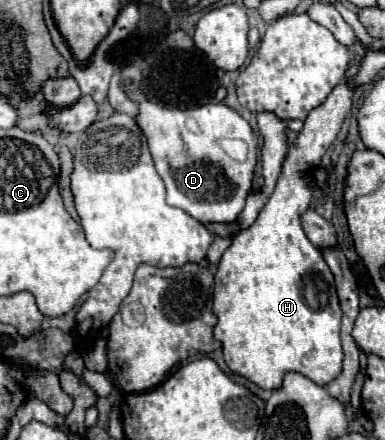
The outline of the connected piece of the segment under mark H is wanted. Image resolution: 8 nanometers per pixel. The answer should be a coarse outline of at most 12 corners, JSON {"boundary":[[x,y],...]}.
{"boundary":[[353,92],[309,112],[217,266],[213,334],[259,388],[341,374],[335,280],[299,216]]}

